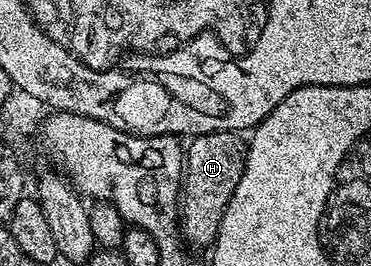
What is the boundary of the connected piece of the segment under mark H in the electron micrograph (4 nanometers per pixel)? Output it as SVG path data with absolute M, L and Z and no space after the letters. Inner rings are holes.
M208 132L192 137L185 148L179 223L186 245L194 249L208 249L217 240L219 222L223 222L227 202L231 202L231 194L235 194L235 186L239 186L239 178L245 173L247 144L241 138L236 132Z

